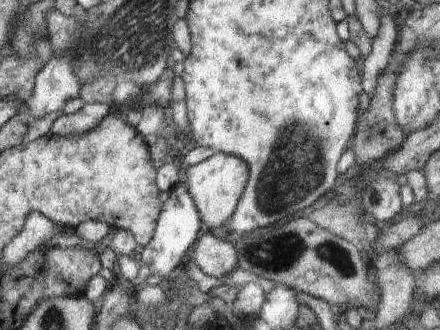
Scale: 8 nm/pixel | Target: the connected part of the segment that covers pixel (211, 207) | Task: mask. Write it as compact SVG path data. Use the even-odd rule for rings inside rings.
M220 152L188 168L187 174L183 175L189 194L197 206L201 220L207 226L219 228L226 226L228 220L233 216L245 185L249 180L250 170L248 164L236 156Z

